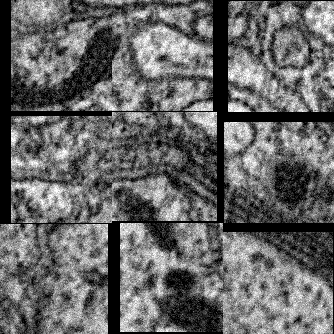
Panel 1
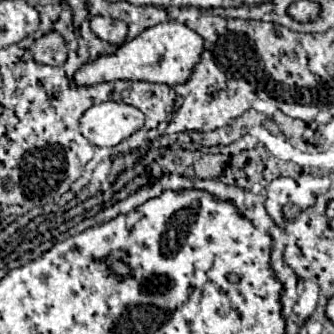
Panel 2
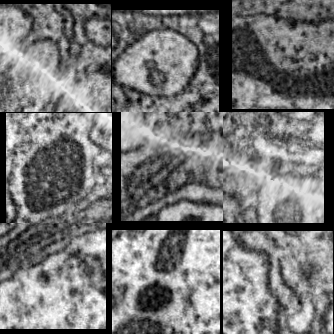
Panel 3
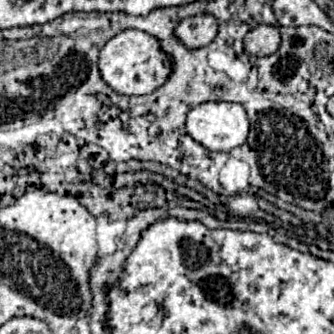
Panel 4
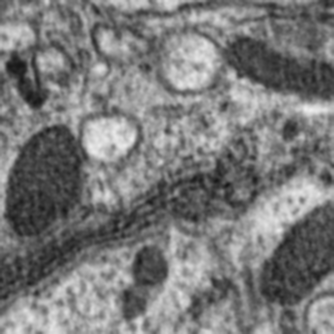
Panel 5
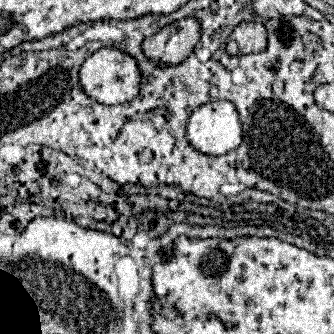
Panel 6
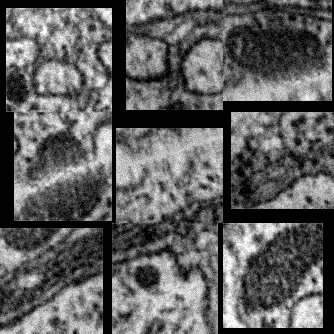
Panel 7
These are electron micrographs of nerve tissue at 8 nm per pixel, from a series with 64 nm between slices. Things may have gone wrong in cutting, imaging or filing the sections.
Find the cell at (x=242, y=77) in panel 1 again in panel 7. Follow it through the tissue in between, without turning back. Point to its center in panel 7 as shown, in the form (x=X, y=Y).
(x=212, y=66)

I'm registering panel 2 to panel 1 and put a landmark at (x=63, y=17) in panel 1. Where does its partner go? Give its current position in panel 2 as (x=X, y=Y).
(x=280, y=18)

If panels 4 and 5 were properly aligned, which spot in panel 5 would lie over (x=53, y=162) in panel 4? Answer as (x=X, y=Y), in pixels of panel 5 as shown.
(x=277, y=143)

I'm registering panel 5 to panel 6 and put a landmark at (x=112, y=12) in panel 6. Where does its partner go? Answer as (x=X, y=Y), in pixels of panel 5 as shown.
(x=175, y=3)

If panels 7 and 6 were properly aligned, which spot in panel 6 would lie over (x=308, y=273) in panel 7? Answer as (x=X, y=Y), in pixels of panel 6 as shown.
(x=56, y=318)

